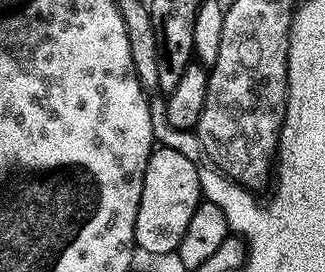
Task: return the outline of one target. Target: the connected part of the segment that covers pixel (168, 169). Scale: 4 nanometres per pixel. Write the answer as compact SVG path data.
M154 147L149 156L147 170L143 178L143 194L135 218L135 244L153 254L176 252L191 214L195 214L198 204L202 203L201 183L197 173L198 161L179 154L179 150Z

